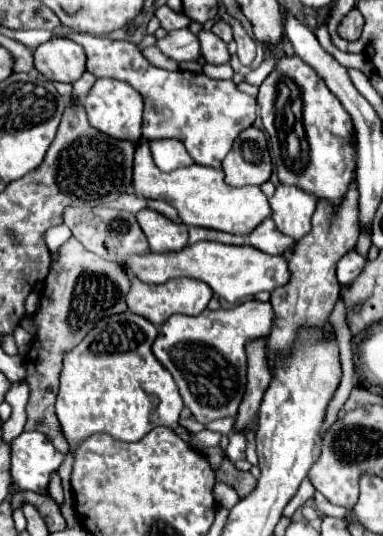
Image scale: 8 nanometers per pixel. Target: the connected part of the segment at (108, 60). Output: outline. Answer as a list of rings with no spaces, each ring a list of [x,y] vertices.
[[[64,33],[80,43],[88,55],[88,71],[94,77],[112,77],[128,81],[144,99],[142,137],[152,139],[178,139],[198,165],[220,169],[234,139],[248,129],[256,119],[256,99],[242,93],[234,81],[214,81],[206,75],[186,71],[164,71],[150,65],[140,53],[136,43],[114,41],[108,37],[94,37],[88,33]]]

